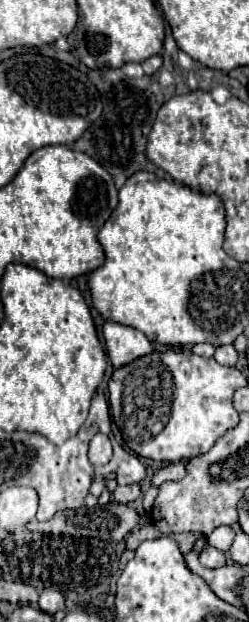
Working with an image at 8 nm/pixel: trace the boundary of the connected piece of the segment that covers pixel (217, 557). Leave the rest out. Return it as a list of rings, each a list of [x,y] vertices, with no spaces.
[[[206,545],[202,551],[200,551],[200,563],[204,567],[222,567],[226,563],[226,555],[222,551],[218,551],[216,547],[212,545]]]

